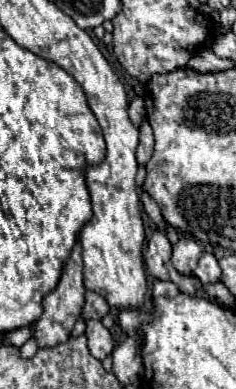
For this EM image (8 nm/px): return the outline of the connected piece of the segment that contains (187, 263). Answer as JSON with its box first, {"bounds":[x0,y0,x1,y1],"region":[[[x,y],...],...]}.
{"bounds":[171,236,201,274],"region":[[[183,236],[177,244],[173,244],[171,262],[181,274],[193,274],[199,256],[201,256],[201,246],[191,238]]]}

